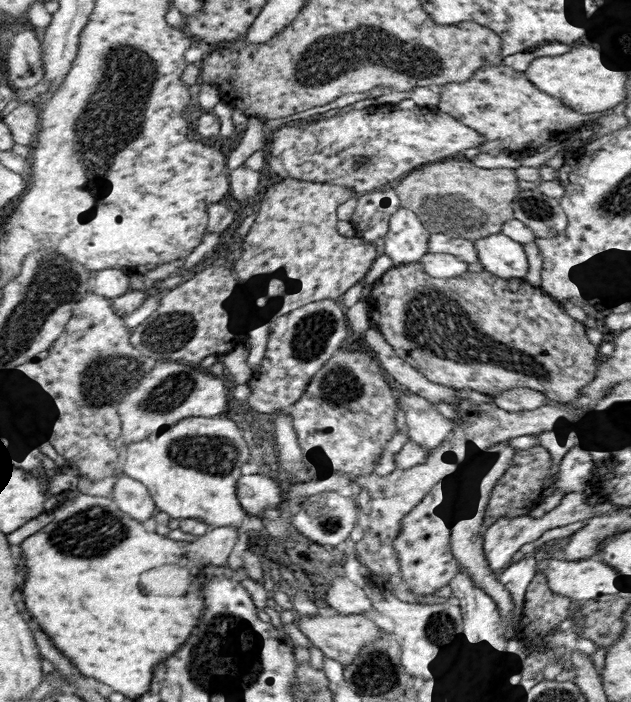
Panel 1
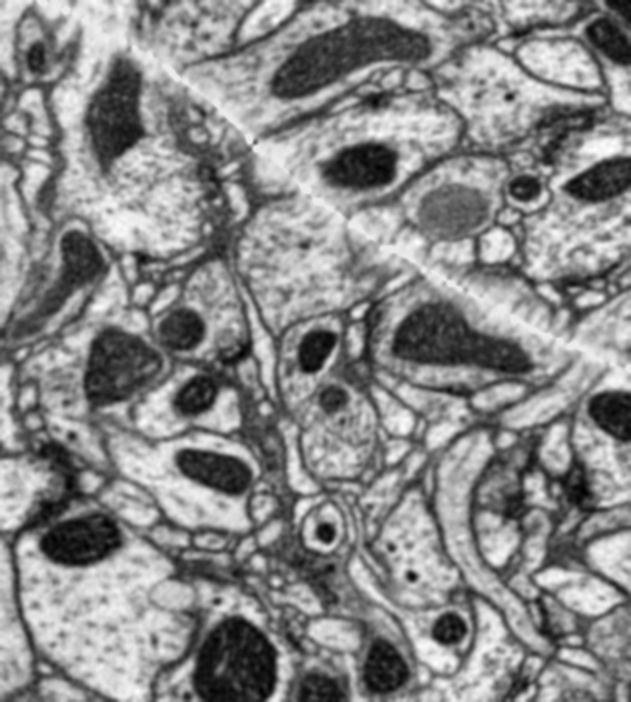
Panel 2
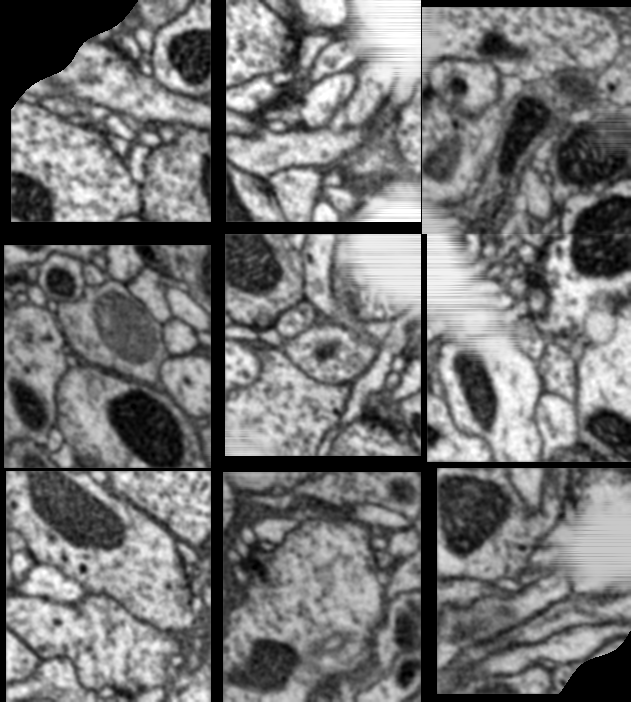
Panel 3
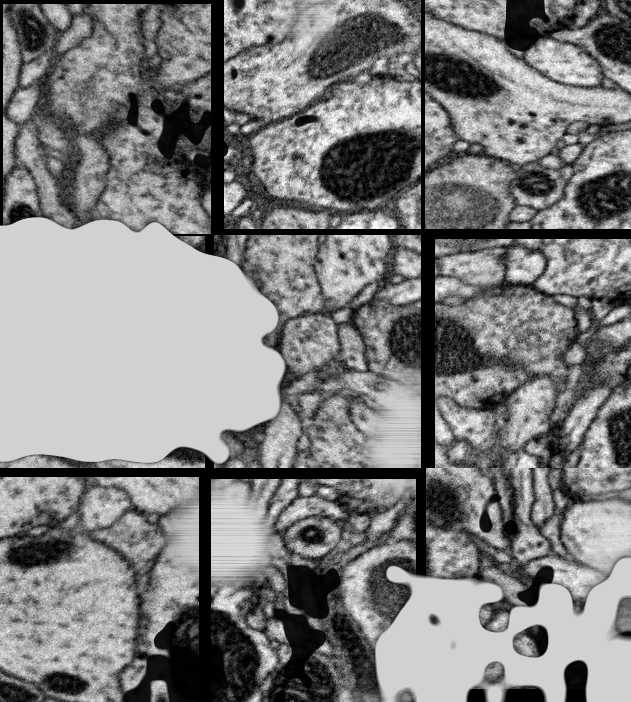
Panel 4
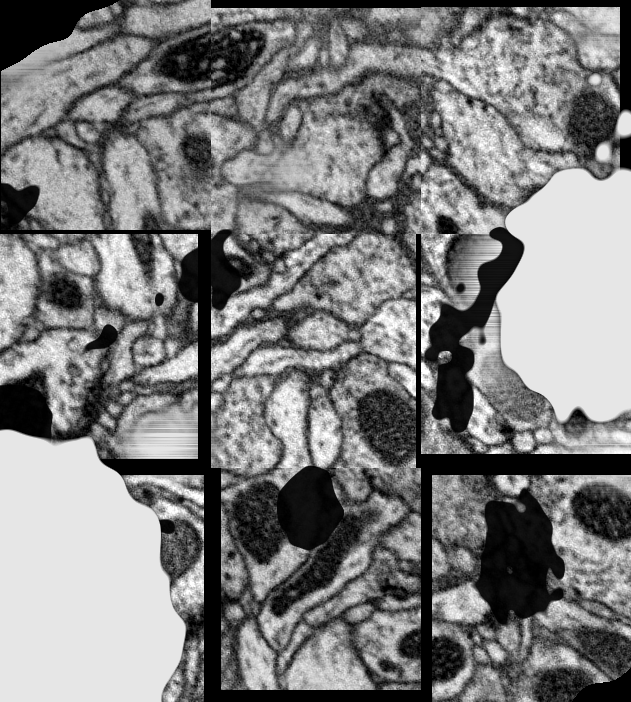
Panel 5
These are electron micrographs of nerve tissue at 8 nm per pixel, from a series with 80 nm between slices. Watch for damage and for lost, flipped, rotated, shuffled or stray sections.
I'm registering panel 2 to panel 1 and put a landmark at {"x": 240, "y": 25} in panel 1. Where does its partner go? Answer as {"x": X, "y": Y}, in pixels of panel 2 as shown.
{"x": 211, "y": 43}

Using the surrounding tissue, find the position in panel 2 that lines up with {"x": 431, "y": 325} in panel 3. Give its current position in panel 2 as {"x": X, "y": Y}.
{"x": 278, "y": 466}

